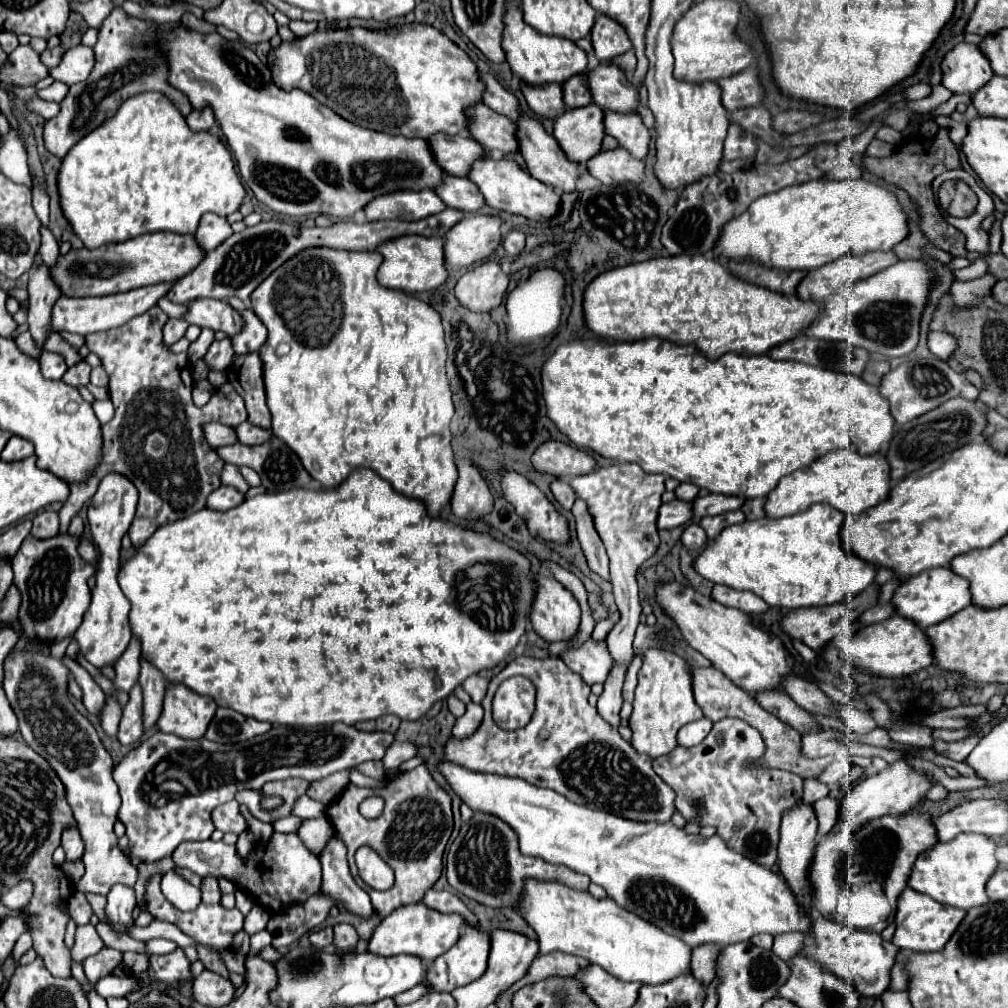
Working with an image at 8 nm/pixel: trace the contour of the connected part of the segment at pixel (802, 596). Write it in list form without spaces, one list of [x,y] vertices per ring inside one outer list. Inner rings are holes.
[[[811,504],[807,510],[785,518],[759,518],[733,524],[723,528],[723,532],[701,552],[695,560],[695,570],[715,584],[725,584],[735,590],[749,590],[761,596],[769,606],[777,608],[797,610],[837,604],[867,588],[877,574],[873,564],[843,548],[843,524],[843,512],[831,508],[829,504]]]

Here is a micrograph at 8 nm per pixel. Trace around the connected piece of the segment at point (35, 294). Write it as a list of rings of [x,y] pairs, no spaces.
[[[33,266],[29,270],[29,332],[39,350],[51,334],[51,304],[61,296],[59,288],[49,278],[47,266]]]

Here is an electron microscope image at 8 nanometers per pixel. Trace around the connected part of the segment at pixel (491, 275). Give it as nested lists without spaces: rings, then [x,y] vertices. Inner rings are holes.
[[[493,260],[463,274],[455,286],[455,296],[471,312],[491,312],[503,302],[507,286],[509,276]]]

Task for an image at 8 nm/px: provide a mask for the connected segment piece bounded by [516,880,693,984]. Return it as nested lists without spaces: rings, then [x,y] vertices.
[[[527,880],[525,896],[517,912],[539,936],[539,956],[553,950],[569,952],[599,964],[613,976],[627,982],[665,984],[675,976],[691,974],[691,950],[677,936],[665,934],[655,924],[619,908],[615,900],[597,900],[589,892],[577,892],[555,882]]]

